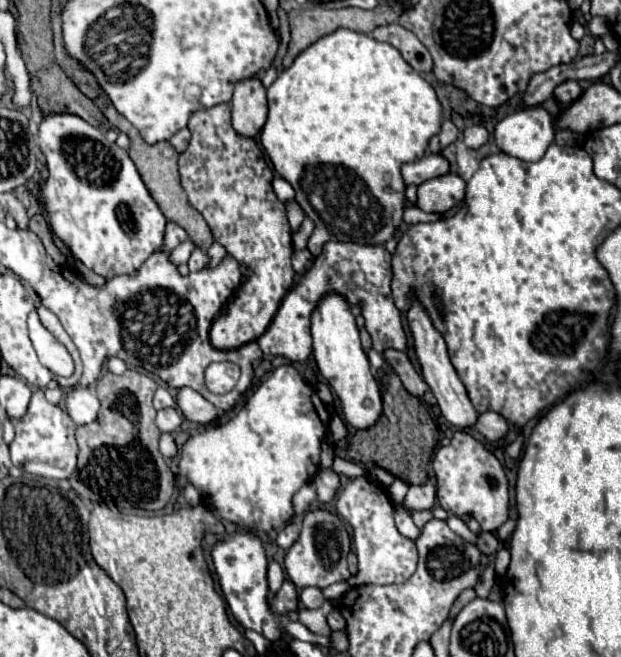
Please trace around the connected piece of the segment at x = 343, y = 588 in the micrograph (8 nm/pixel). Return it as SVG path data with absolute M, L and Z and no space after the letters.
M345 582L345 584L331 584L331 586L323 588L321 592L323 592L325 598L329 598L329 600L337 600L337 598L341 598L347 590L349 590L349 584Z

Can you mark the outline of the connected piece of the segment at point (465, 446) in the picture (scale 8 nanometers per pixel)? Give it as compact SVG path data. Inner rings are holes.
M455 430L451 444L439 448L433 458L437 476L437 500L443 510L455 516L475 518L485 532L495 532L509 516L509 482L497 456L489 452L467 430Z

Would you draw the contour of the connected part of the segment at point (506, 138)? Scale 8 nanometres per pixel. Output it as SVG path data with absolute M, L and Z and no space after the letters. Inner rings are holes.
M542 106L514 111L495 126L497 148L523 162L541 160L553 138L553 120Z

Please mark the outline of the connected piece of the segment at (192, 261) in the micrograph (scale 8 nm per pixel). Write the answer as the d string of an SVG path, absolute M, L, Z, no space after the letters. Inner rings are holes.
M195 248L193 252L191 252L191 258L189 258L189 262L187 262L187 266L189 266L189 270L191 272L197 272L197 270L201 270L201 268L205 268L205 264L209 262L209 258L207 258L207 254L203 254L203 250L199 250L199 248Z

